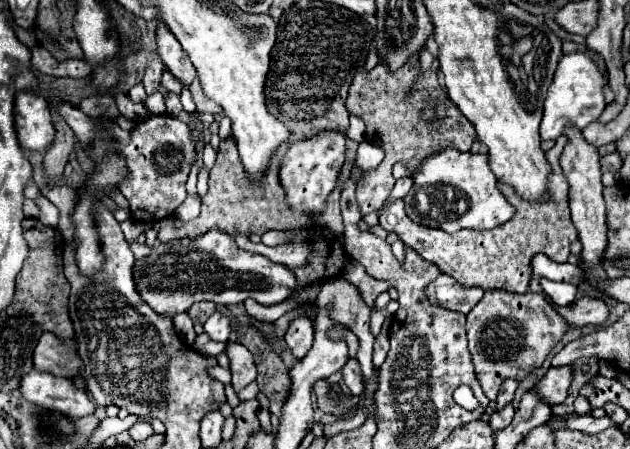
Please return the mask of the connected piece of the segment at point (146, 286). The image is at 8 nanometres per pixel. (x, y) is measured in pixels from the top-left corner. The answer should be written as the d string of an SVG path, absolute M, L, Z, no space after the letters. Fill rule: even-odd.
M210 229L210 233L204 233L202 237L196 237L196 239L188 239L188 237L174 239L168 243L160 243L158 249L152 247L150 255L134 263L134 283L142 301L146 301L158 315L170 317L170 319L174 319L174 315L178 313L186 313L198 301L212 301L218 305L236 305L236 303L244 303L244 299L254 299L262 305L276 305L288 299L288 295L296 287L294 273L288 267L280 263L272 263L270 259L262 255L246 253L238 249L234 243L230 243L230 235L222 233L220 229Z

